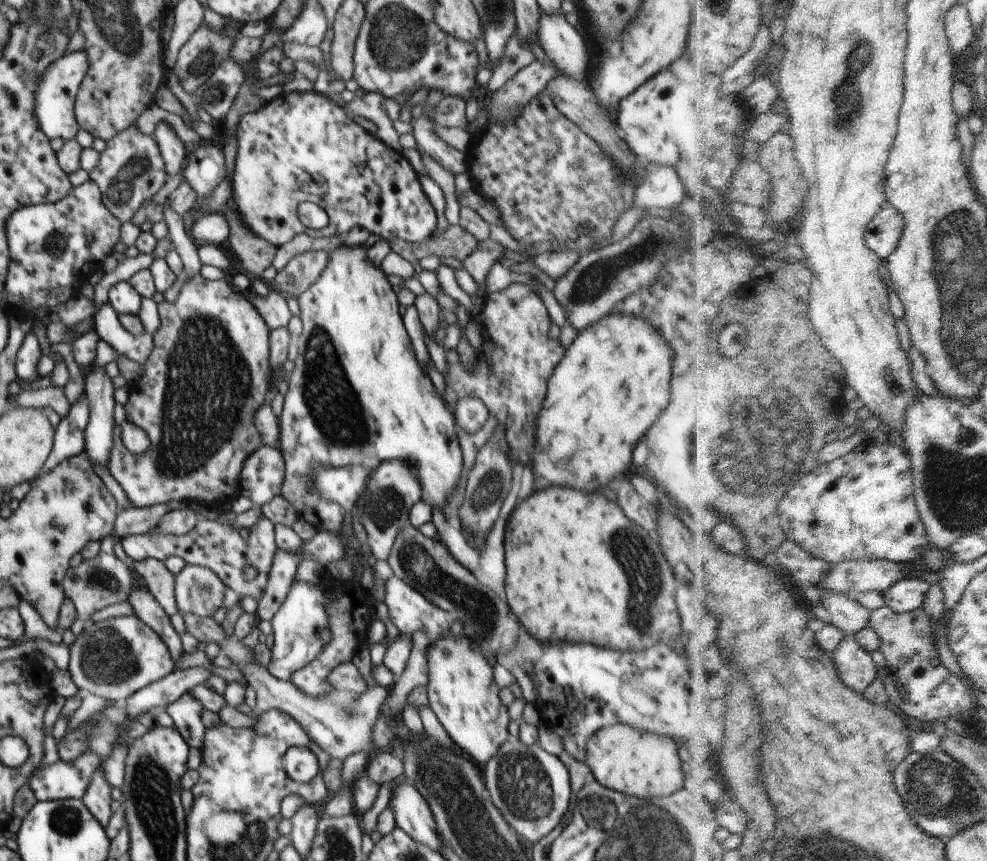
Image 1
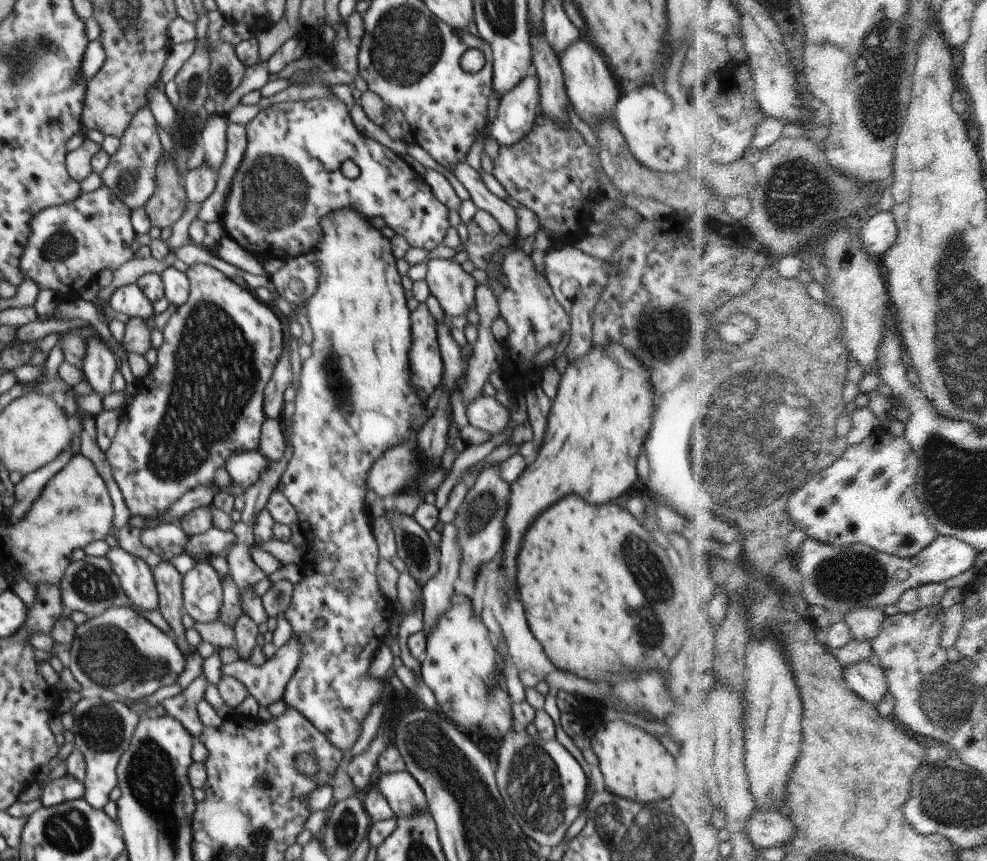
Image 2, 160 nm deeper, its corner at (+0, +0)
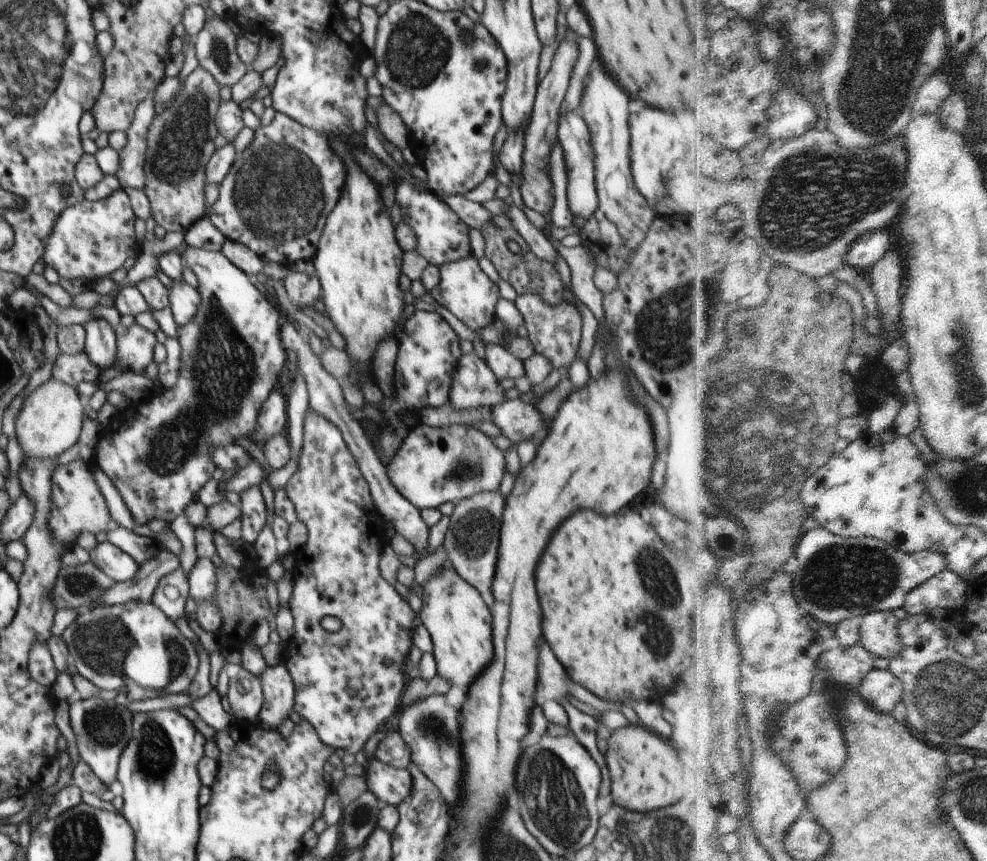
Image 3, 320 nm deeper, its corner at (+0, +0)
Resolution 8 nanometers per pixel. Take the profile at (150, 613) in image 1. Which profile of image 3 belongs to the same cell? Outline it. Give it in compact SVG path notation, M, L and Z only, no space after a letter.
M108 541L98 543L88 555L114 582L132 580L139 569L129 554Z

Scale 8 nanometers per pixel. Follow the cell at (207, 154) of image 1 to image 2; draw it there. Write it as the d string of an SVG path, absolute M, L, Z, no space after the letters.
M219 111L217 115L210 116L200 132L199 144L206 151L204 163L210 165L216 172L224 160L227 149L227 128L230 120L227 115Z

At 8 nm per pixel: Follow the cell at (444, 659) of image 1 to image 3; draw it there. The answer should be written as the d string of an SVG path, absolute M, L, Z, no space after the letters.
M454 567L442 568L432 575L421 586L422 608L418 613L418 622L421 622L430 633L433 650L437 662L437 674L450 680L452 684L458 684L464 692L474 682L476 674L484 670L484 666L492 660L492 616L488 606L484 604L482 596L464 580Z

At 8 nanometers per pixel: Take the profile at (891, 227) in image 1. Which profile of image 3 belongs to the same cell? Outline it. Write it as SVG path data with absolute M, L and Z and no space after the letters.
M886 230L867 232L851 246L846 262L856 268L871 270L892 246L892 236Z

